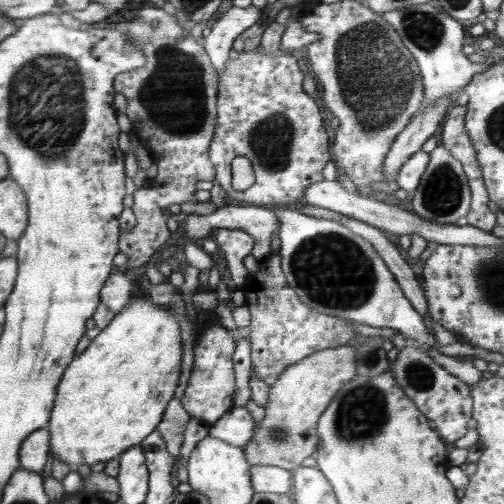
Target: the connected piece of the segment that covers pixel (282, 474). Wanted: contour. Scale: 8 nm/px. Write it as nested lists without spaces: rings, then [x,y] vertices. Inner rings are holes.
[[[252,465],[251,480],[256,493],[292,493],[292,474],[277,466]]]

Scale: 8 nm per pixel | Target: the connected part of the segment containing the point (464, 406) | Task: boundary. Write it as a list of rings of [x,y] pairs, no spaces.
[[[405,346],[398,351],[398,357],[392,365],[392,372],[396,376],[396,382],[404,390],[404,394],[407,394],[408,398],[428,418],[432,419],[433,424],[436,425],[436,430],[440,431],[446,441],[456,442],[466,434],[468,430],[466,424],[470,418],[474,417],[469,384],[436,364],[432,357],[428,356],[426,350],[412,346]]]

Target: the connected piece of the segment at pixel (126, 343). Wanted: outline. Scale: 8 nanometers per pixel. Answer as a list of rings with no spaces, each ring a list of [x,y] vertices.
[[[148,299],[131,300],[124,309],[115,315],[115,318],[110,321],[106,328],[101,329],[101,332],[90,342],[90,346],[68,365],[66,372],[63,374],[62,381],[58,386],[52,418],[46,427],[50,431],[53,458],[64,461],[68,464],[71,471],[76,472],[81,464],[91,466],[99,462],[108,462],[112,458],[120,456],[126,449],[140,444],[163,421],[163,414],[166,412],[172,398],[174,398],[174,390],[176,390],[178,376],[180,376],[182,356],[184,356],[184,350],[182,350],[182,338],[180,338],[180,332],[178,332],[178,320],[174,320],[172,312],[166,310],[164,305],[154,304],[152,301],[148,301]]]

